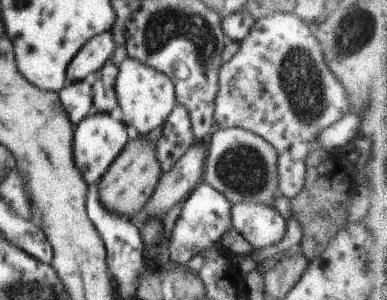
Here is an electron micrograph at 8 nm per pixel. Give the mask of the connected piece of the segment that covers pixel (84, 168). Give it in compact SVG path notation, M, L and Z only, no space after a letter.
M93 111L82 119L74 128L74 163L84 175L86 183L96 183L102 177L102 173L108 171L114 159L122 153L126 143L128 143L126 126L119 120L117 114Z

